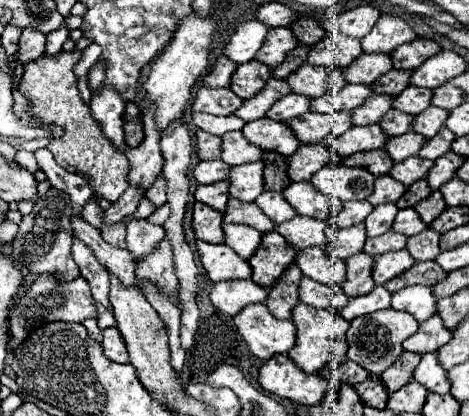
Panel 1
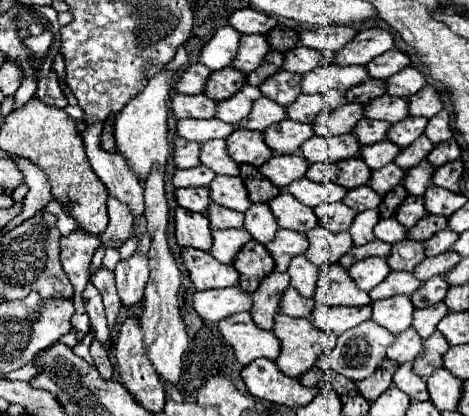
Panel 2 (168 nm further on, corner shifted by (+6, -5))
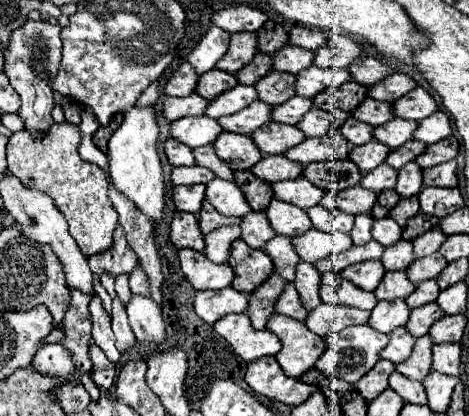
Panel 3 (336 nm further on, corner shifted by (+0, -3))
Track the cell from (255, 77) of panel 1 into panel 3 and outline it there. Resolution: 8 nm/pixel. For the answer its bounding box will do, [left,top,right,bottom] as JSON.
[196,69,238,101]

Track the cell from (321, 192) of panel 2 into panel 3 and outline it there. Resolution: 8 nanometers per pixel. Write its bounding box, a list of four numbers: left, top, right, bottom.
[272,177,324,209]

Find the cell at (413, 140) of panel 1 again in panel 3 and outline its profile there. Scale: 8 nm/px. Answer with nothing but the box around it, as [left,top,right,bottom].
[348,141,390,173]

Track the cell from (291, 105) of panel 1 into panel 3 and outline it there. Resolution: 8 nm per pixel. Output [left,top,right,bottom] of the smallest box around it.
[218,101,270,135]

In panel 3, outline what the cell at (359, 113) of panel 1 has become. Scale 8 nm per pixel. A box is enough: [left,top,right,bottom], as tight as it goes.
[296,107,340,137]

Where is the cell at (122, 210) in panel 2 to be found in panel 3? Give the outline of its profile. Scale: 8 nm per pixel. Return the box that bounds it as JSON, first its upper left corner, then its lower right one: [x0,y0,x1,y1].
[88,225,136,277]

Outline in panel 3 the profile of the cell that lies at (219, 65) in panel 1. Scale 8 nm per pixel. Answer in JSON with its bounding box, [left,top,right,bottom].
[164,63,198,97]

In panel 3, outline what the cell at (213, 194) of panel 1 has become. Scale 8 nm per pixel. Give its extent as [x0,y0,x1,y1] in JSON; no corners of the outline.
[174,185,206,215]

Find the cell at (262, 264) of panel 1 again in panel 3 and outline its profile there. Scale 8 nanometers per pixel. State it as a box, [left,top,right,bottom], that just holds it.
[228,239,274,293]

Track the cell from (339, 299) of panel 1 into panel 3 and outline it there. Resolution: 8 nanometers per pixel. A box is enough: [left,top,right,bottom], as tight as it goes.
[274,283,308,321]

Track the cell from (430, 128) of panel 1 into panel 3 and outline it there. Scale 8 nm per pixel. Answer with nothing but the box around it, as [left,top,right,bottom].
[374,117,418,149]

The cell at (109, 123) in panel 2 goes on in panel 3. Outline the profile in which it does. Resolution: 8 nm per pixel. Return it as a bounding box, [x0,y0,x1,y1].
[94,113,124,153]

